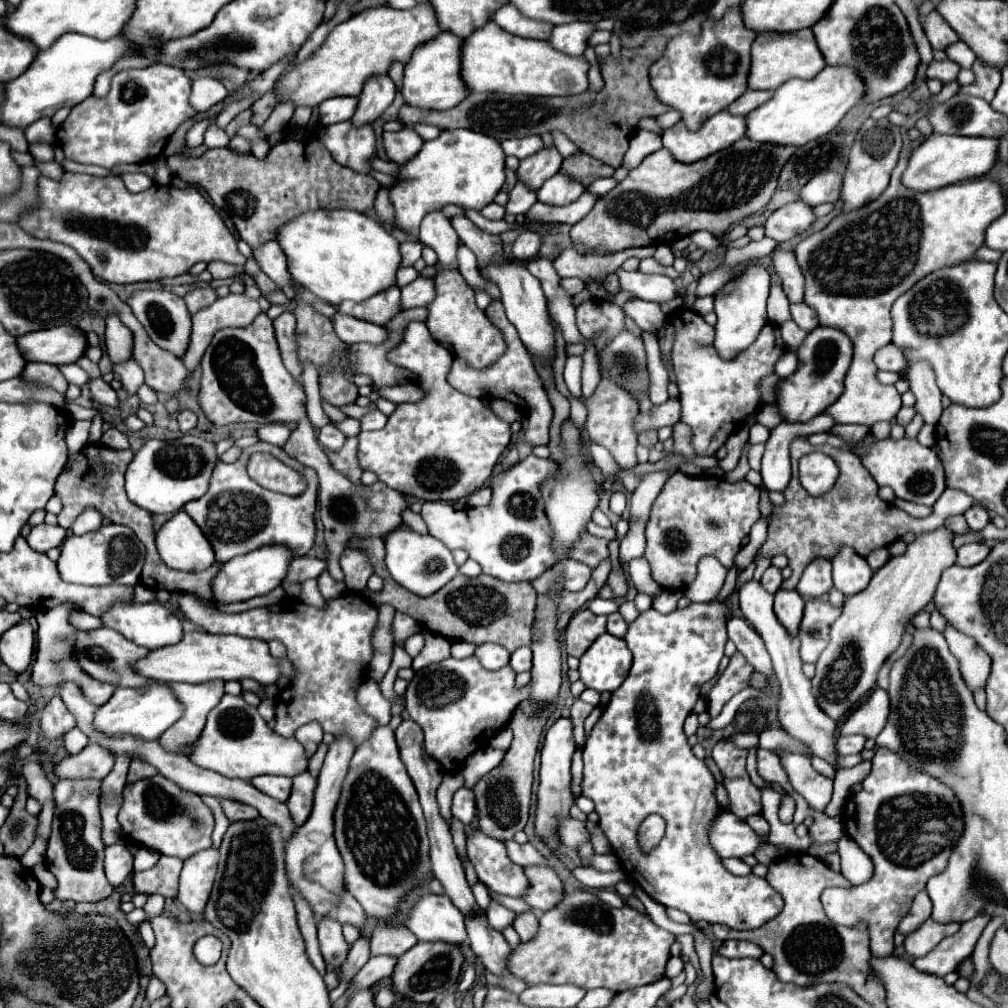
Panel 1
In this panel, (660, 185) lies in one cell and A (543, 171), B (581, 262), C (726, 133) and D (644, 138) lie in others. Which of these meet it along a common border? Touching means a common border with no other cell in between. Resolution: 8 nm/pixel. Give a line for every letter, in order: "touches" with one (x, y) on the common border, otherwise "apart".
A: apart
B: touches (621, 250)
C: touches (699, 159)
D: touches (645, 157)

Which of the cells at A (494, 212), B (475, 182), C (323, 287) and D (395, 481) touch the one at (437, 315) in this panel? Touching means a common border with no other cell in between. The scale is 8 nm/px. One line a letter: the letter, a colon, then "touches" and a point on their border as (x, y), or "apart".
A: apart
B: apart
C: apart
D: touches (437, 341)

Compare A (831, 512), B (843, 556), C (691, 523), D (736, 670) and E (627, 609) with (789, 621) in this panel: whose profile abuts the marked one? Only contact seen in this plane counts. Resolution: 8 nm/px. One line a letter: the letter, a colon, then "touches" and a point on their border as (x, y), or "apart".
A: touches (787, 590)
B: apart
C: apart
D: apart
E: apart

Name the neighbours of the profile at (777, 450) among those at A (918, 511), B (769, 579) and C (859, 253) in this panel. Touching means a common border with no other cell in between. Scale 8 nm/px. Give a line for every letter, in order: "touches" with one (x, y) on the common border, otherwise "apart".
A: apart
B: apart
C: touches (832, 417)

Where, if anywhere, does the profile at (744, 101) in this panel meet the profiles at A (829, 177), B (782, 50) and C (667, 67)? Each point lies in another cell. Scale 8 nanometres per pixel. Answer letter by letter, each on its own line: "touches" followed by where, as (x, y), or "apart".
A: apart
B: touches (760, 89)
C: touches (736, 99)

